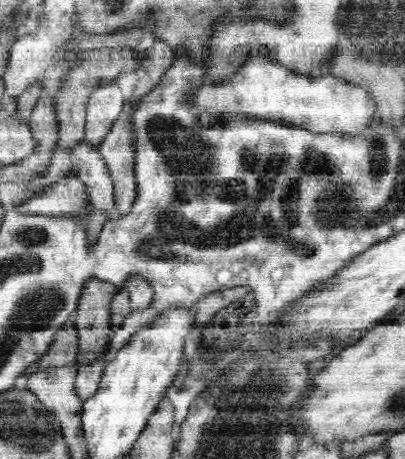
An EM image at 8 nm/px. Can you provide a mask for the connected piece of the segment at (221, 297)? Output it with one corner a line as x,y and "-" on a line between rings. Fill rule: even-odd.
240,285
240,287
224,287
209,293
200,298
194,305
194,323
202,325
212,319
220,309
228,307
234,300
240,299
250,291
250,287

